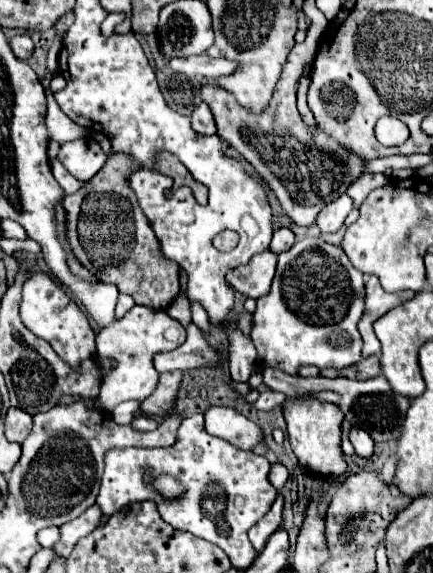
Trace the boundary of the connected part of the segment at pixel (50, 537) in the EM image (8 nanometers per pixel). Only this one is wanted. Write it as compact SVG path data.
M48 527L48 529L42 529L38 533L38 543L40 547L52 547L56 543L56 539L60 539L60 531L58 527Z

